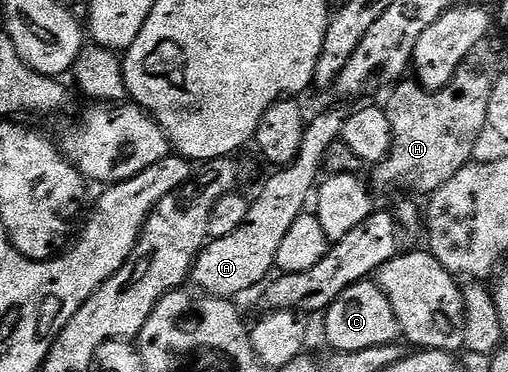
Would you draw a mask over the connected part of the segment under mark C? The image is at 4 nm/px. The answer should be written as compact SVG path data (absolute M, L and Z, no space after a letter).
M365 280L354 284L350 288L346 288L346 292L342 292L338 296L338 300L334 300L334 304L328 307L326 313L323 315L324 318L324 334L328 337L329 347L332 350L341 350L342 352L358 352L358 348L378 348L378 344L390 344L391 342L397 341L401 337L400 325L398 324L398 316L394 316L394 308L390 308L390 300L382 292L382 288L375 281Z

